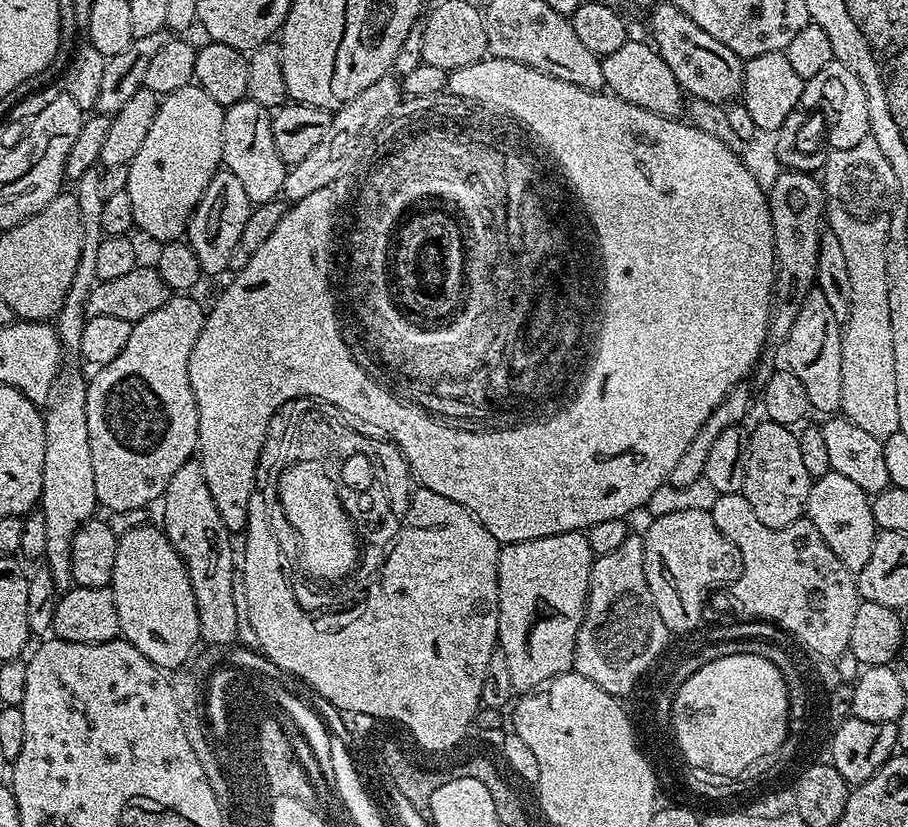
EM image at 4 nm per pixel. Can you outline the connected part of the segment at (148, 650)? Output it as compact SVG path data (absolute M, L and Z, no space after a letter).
M137 526L129 529L117 539L112 571L111 590L114 594L114 606L118 606L120 636L133 644L155 668L169 670L180 668L192 656L196 644L201 643L198 606L194 602L194 590L182 558L170 546L159 527L144 528Z

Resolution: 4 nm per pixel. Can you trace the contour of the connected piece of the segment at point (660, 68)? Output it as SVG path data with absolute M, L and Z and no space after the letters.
M629 38L614 54L603 57L602 78L604 88L611 95L622 98L634 106L642 106L642 110L650 110L659 116L679 117L686 108L686 93L680 88L673 71L666 66L656 48L651 43L643 44L636 38Z

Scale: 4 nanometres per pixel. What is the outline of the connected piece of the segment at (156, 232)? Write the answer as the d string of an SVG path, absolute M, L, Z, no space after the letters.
M193 82L182 86L178 90L167 93L159 101L156 109L156 117L150 126L150 130L146 134L142 147L138 150L138 154L134 154L132 163L127 165L129 170L129 182L126 191L130 194L130 202L134 206L134 225L137 229L141 228L148 236L153 236L156 242L167 242L170 240L181 239L185 235L189 220L192 219L192 212L198 206L198 202L202 198L202 194L206 190L206 186L214 178L216 172L221 171L224 155L222 154L222 122L224 121L225 105L214 102L214 98L210 98L210 94L206 94L206 90L202 90L200 85Z

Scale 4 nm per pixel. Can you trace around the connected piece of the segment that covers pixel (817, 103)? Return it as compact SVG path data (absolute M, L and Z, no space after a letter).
M833 58L814 78L805 80L801 105L825 119L826 144L829 149L847 150L870 136L870 106L862 82L841 60Z

